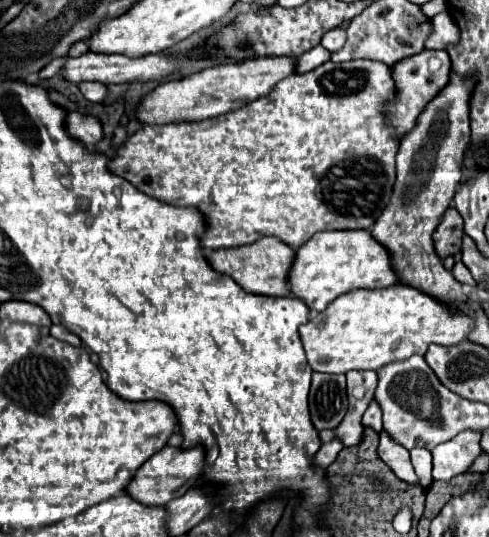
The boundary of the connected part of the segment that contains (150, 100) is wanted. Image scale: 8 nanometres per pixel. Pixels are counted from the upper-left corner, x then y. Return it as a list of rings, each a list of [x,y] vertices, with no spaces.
[[[259,57],[259,59],[247,59],[241,63],[223,63],[209,69],[203,69],[195,75],[189,75],[181,81],[171,81],[149,95],[143,97],[137,117],[143,123],[159,125],[159,123],[175,123],[175,121],[203,121],[207,117],[217,117],[223,113],[229,113],[233,109],[245,107],[245,103],[251,103],[259,97],[265,97],[273,91],[273,87],[293,75],[297,69],[297,59],[293,57]]]

